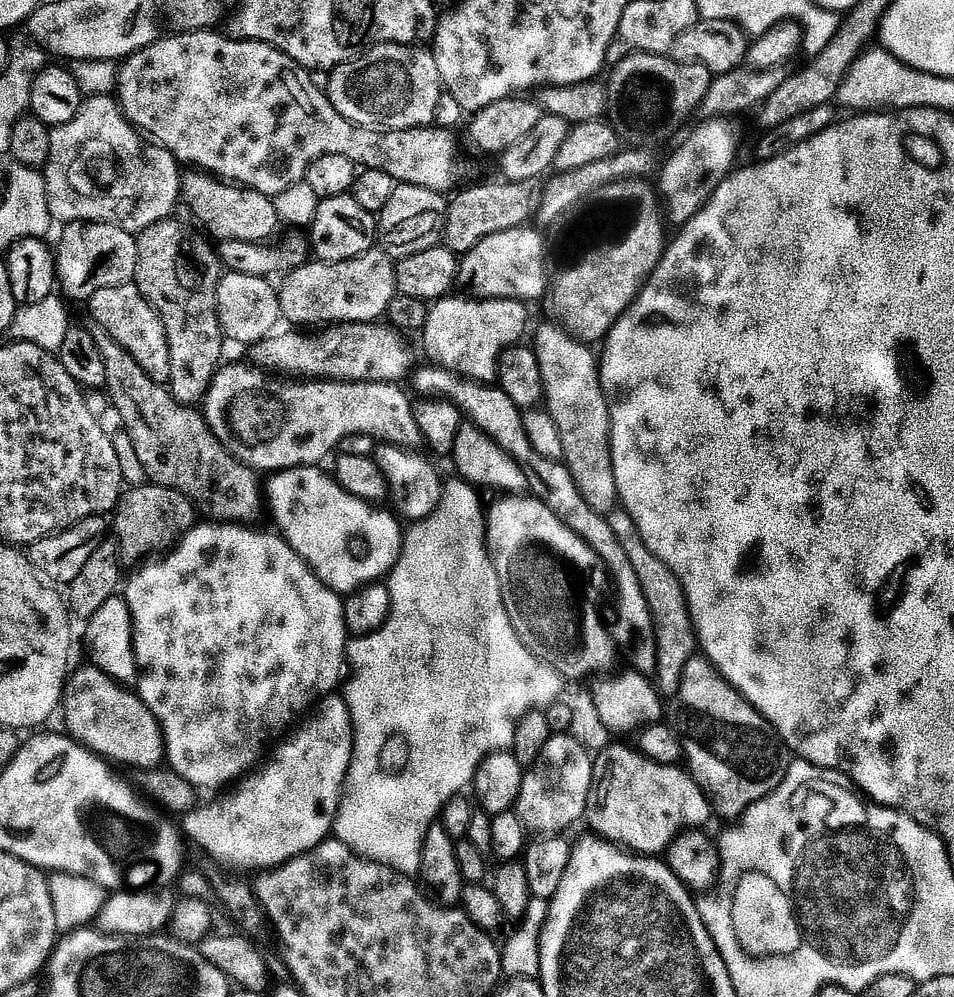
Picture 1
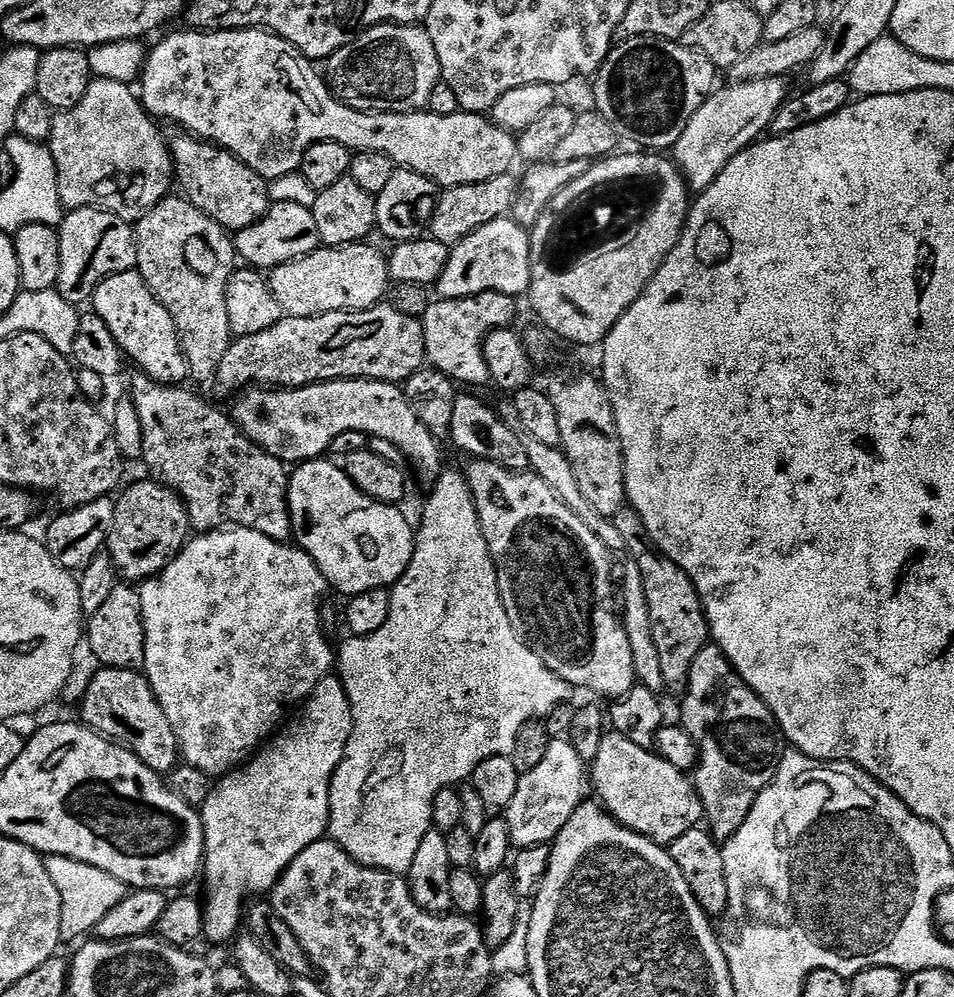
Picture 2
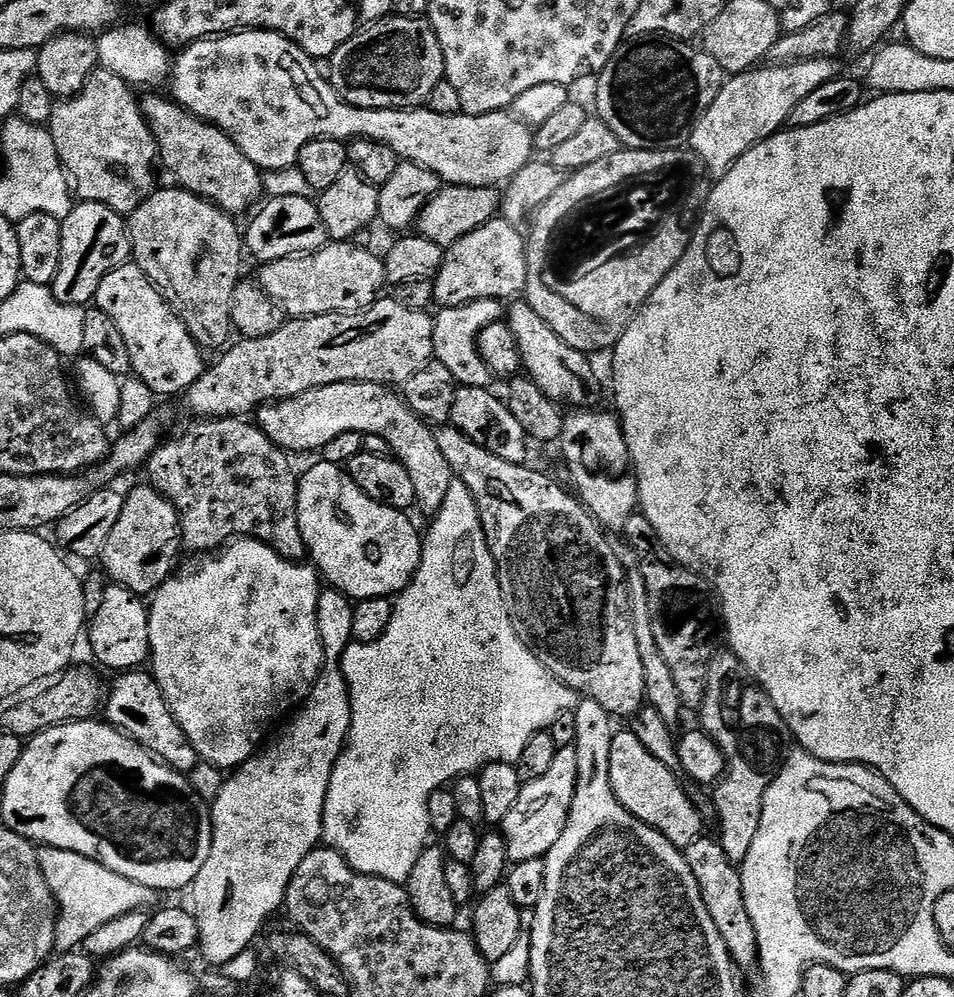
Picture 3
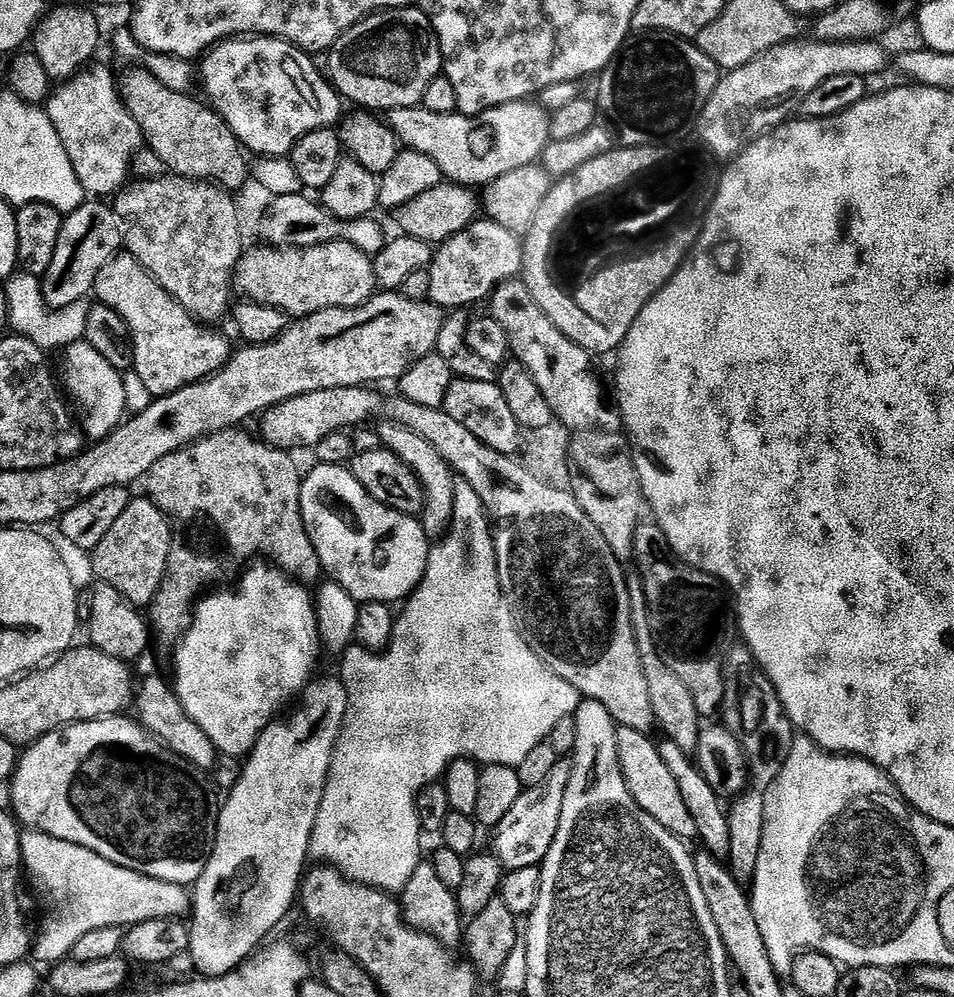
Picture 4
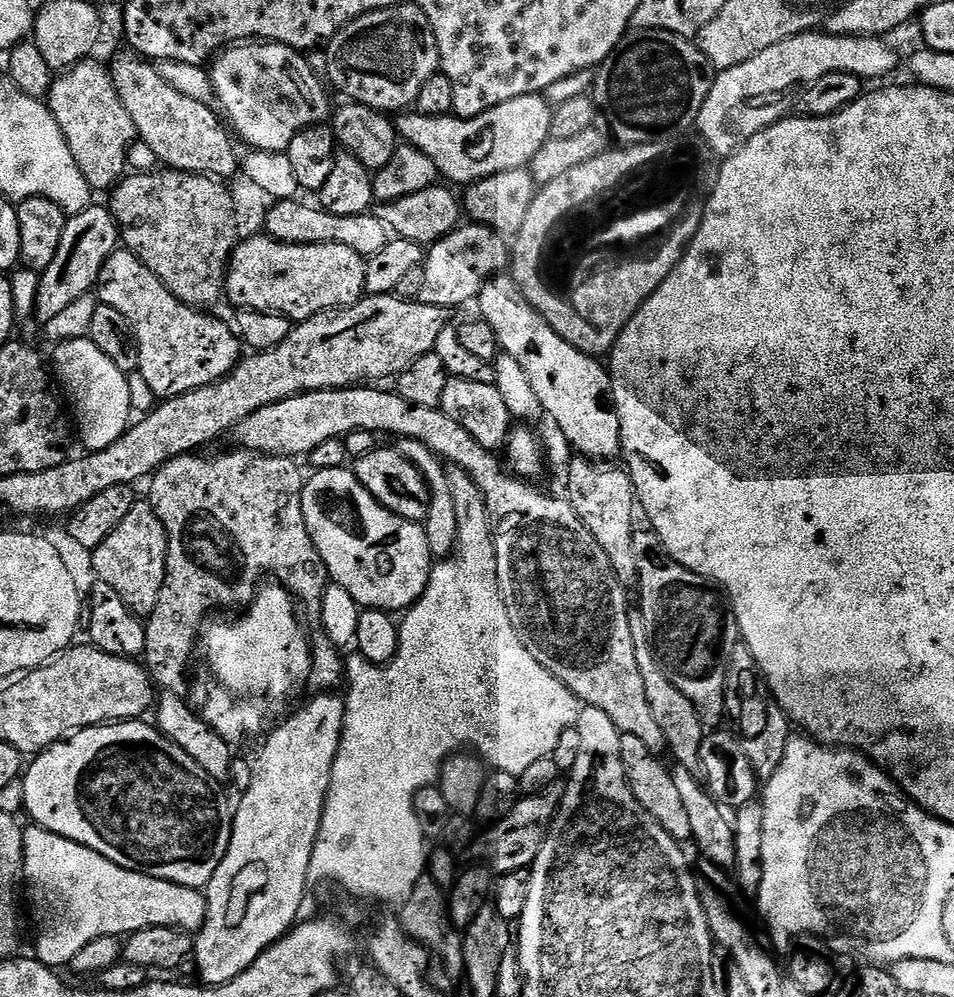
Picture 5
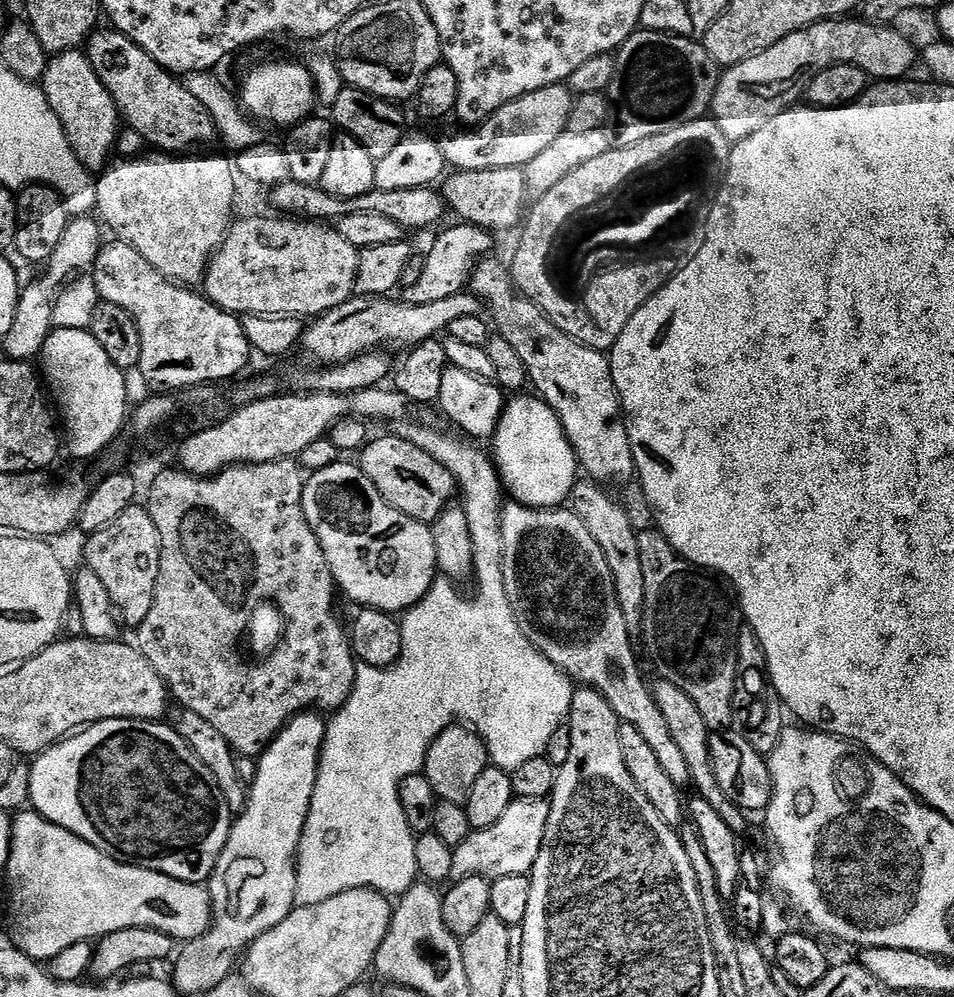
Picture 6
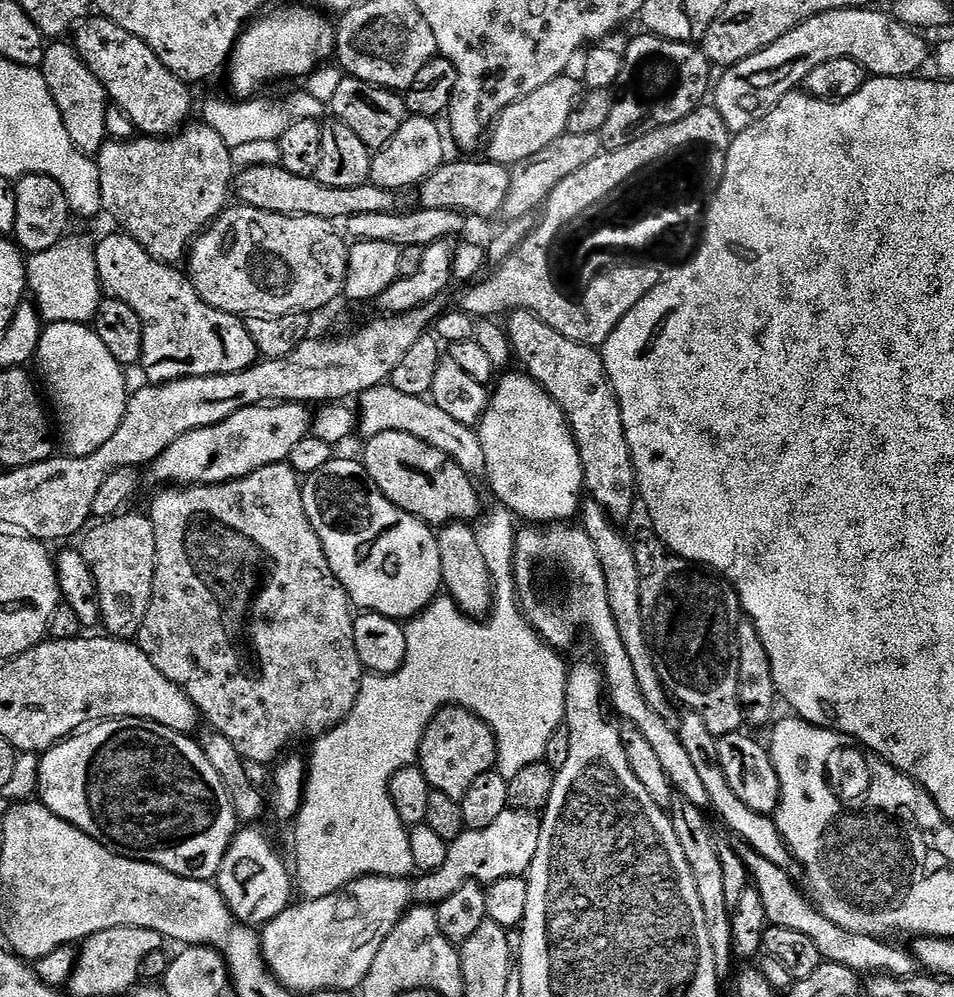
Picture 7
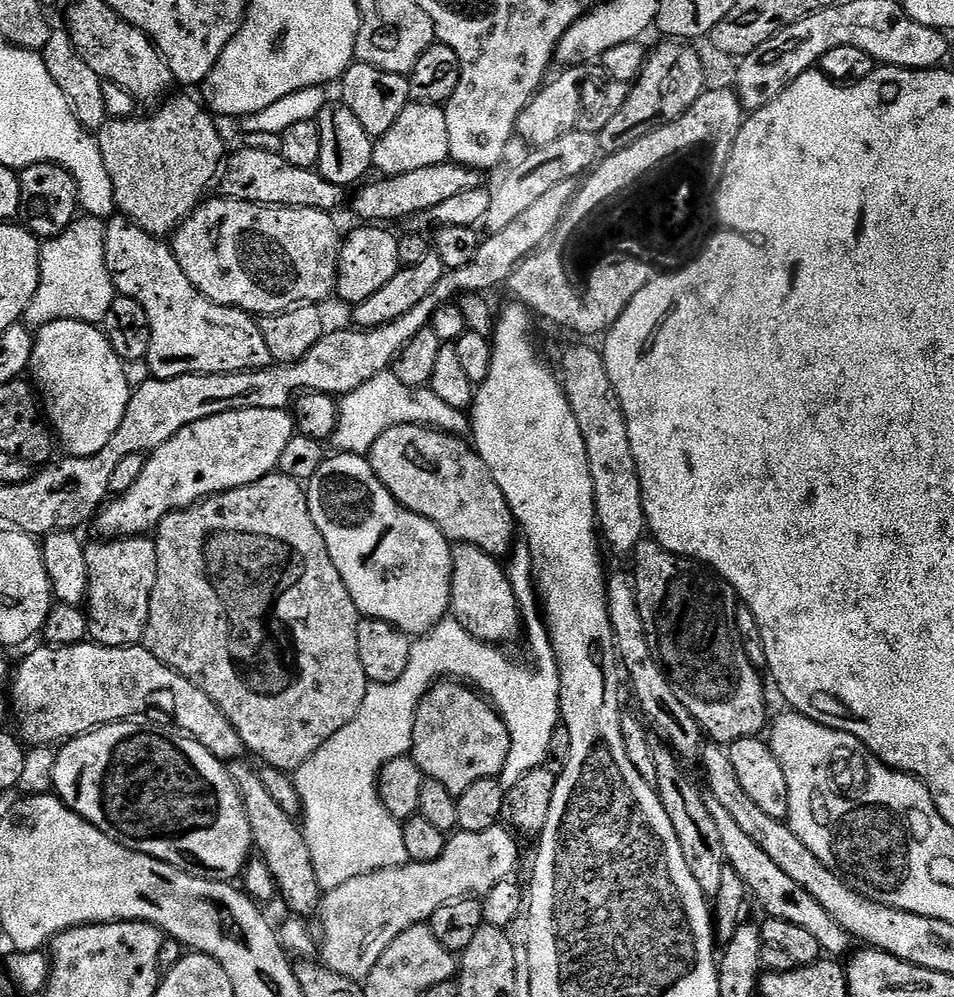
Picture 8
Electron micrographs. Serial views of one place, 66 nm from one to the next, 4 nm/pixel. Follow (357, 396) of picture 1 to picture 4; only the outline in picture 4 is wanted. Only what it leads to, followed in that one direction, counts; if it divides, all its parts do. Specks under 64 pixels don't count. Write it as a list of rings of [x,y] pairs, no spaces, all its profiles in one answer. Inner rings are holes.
[[[385,418],[381,424],[378,424],[380,434],[380,443],[387,448],[389,452],[395,454],[401,462],[407,466],[412,473],[416,475],[416,481],[420,483],[424,490],[424,502],[422,505],[422,523],[424,533],[429,538],[438,538],[447,531],[448,523],[452,520],[452,506],[454,504],[454,473],[452,467],[426,442],[426,438],[414,434],[406,426],[402,426],[398,421]]]

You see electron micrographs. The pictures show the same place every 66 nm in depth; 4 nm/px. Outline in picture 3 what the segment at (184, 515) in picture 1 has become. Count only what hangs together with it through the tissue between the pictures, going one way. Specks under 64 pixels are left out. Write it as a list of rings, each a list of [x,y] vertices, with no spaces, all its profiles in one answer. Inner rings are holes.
[[[143,487],[125,495],[122,515],[118,522],[114,522],[114,530],[110,530],[110,538],[106,538],[98,563],[111,583],[130,590],[138,597],[148,598],[173,575],[177,567],[176,555],[182,552],[182,541],[180,516],[175,506],[155,488]]]

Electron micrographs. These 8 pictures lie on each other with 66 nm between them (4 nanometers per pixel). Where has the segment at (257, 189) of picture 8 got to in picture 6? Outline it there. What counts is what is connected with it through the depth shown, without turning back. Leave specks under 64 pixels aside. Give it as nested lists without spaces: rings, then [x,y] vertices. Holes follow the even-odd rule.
[[[291,178],[282,184],[275,185],[270,192],[271,207],[280,214],[289,214],[294,218],[309,218],[314,222],[332,222],[337,218],[365,212],[366,214],[378,214],[390,218],[403,230],[410,228],[428,228],[436,224],[446,216],[446,205],[443,195],[435,187],[415,188],[414,190],[382,190],[375,187],[365,196],[341,198],[332,196],[326,189],[314,184],[303,184]]]

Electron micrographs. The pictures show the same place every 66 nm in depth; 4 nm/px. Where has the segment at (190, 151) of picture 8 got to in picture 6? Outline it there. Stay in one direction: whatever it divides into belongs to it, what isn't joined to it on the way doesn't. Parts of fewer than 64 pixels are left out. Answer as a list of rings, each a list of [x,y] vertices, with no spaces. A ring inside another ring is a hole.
[[[152,154],[156,156],[140,156],[137,160],[120,160],[109,163],[108,167],[99,173],[96,180],[96,206],[95,211],[98,213],[99,219],[102,221],[103,227],[108,228],[113,233],[115,239],[126,242],[130,246],[134,246],[134,250],[138,250],[138,254],[142,254],[142,258],[146,258],[146,262],[150,262],[150,266],[154,266],[154,270],[161,272],[167,280],[173,280],[176,284],[185,286],[196,286],[204,279],[204,273],[207,272],[209,264],[212,262],[212,256],[222,246],[222,242],[226,238],[229,228],[234,223],[234,172],[235,167],[233,161],[227,155],[224,156],[196,156],[197,154]]]

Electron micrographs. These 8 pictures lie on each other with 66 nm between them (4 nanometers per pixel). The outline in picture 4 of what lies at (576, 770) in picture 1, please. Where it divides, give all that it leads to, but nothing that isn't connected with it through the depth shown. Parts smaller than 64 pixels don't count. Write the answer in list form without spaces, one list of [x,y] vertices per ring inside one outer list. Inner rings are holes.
[[[557,759],[556,765],[550,769],[550,774],[546,774],[546,778],[542,778],[538,786],[525,788],[520,793],[518,802],[510,806],[510,814],[506,814],[506,818],[502,818],[502,822],[494,830],[494,855],[500,859],[500,865],[505,870],[539,866],[543,864],[546,854],[550,854],[554,834],[558,834],[558,822],[562,818],[562,798],[566,798],[566,786],[570,782],[571,773],[571,759]]]

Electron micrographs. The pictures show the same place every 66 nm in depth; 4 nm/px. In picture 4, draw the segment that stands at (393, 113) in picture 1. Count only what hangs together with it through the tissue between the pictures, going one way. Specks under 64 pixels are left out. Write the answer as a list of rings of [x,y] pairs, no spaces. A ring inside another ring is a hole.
[[[419,6],[390,8],[382,12],[373,12],[364,20],[359,20],[352,29],[342,34],[338,42],[326,53],[328,68],[326,76],[333,88],[345,101],[357,104],[357,109],[374,110],[387,114],[394,108],[414,108],[423,105],[426,86],[441,75],[444,67],[444,55],[440,52],[440,43],[436,31],[427,14]]]

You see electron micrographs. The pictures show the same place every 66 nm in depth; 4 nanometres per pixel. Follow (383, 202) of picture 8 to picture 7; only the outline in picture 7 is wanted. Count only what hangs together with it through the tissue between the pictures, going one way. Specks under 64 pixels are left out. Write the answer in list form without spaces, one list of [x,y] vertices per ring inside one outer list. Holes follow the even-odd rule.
[[[460,158],[464,160],[456,160],[445,162],[438,166],[438,170],[434,170],[434,174],[430,174],[419,185],[420,192],[420,208],[429,208],[430,210],[448,210],[449,212],[460,212],[474,216],[497,216],[499,217],[504,211],[504,203],[506,202],[506,190],[510,190],[510,180],[512,173],[505,165],[495,164],[492,160],[481,158],[481,160],[472,160],[476,158]]]

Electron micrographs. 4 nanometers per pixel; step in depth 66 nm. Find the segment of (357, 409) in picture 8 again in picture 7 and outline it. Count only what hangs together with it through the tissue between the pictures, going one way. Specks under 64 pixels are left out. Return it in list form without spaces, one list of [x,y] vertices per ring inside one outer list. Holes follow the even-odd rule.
[[[385,382],[362,393],[358,397],[358,404],[358,432],[359,435],[362,434],[361,437],[377,436],[383,432],[414,434],[414,438],[422,438],[422,442],[445,452],[452,460],[458,462],[469,476],[480,478],[485,475],[486,454],[482,454],[482,442],[477,429],[450,418],[450,414],[438,410],[438,406],[432,403],[431,399],[402,394],[402,390]]]

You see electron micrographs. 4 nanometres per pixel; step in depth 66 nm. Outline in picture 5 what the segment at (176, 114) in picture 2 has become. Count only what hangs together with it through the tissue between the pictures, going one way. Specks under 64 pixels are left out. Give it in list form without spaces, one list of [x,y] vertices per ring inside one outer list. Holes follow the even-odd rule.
[[[240,42],[223,49],[211,61],[216,104],[224,107],[227,123],[239,139],[241,136],[249,144],[249,149],[287,153],[294,134],[329,119],[328,96],[304,56],[284,44]],[[537,94],[510,98],[510,102],[502,102],[502,106],[494,106],[481,116],[475,116],[473,120],[462,120],[455,114],[421,116],[419,112],[412,110],[407,114],[397,115],[394,123],[399,139],[405,145],[422,150],[422,154],[426,154],[430,162],[434,162],[437,173],[443,179],[445,176],[446,179],[453,180],[448,181],[453,185],[467,186],[487,176],[502,174],[502,170],[514,170],[531,165],[534,154],[538,154],[538,150],[542,150],[544,143],[551,137],[553,113],[553,105],[543,95]]]

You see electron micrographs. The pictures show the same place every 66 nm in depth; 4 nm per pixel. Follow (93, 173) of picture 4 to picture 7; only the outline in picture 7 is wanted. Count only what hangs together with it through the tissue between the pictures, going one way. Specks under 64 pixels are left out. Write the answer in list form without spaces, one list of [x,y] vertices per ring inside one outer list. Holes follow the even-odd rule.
[[[52,42],[45,47],[42,71],[46,78],[46,86],[62,114],[62,122],[66,126],[66,134],[70,134],[70,142],[74,142],[78,151],[95,157],[110,136],[108,92],[102,86],[102,82],[94,78],[94,74],[78,55],[75,47],[71,43],[64,43],[68,42]]]

